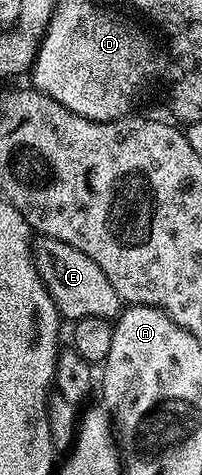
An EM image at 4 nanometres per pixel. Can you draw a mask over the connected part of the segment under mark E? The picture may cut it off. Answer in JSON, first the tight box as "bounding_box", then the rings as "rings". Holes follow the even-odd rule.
{"bounding_box":[31,237,123,324],"rings":[[[38,237],[31,246],[33,263],[41,277],[41,283],[47,288],[51,300],[55,300],[57,310],[62,319],[76,324],[83,318],[116,319],[123,309],[123,303],[119,292],[111,288],[111,280],[103,276],[103,268],[79,252],[79,248],[71,248],[71,244],[63,244],[63,240]],[[38,241],[38,242],[37,242]]]}

